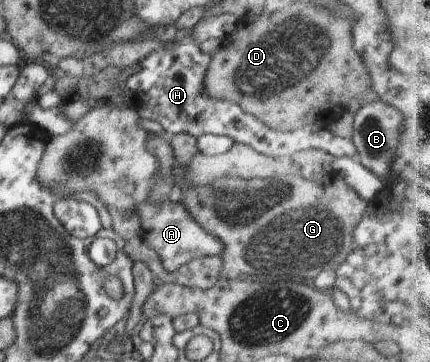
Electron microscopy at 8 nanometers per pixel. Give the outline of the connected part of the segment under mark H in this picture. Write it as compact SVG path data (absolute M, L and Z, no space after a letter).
M193 39L151 53L142 60L141 71L133 73L125 81L127 101L136 107L139 115L157 122L172 137L181 133L188 133L197 139L205 134L228 136L233 141L248 144L258 153L269 157L291 156L297 151L311 148L326 149L335 157L357 156L352 139L333 135L329 127L305 127L296 132L277 131L263 125L235 102L215 101L207 97L203 81L210 59Z

